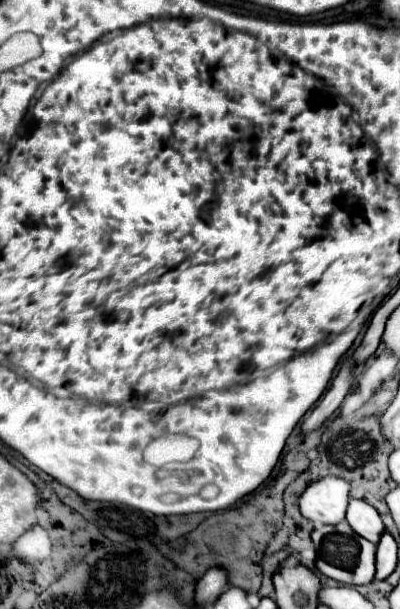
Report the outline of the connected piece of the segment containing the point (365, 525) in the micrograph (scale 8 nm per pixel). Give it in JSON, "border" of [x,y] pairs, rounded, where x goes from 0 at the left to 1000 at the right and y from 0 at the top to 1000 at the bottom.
{"border":[[[875,819],[870,839],[865,839],[865,856],[880,862],[880,869],[895,878],[910,878],[910,885],[920,885],[930,892],[945,892],[950,878],[960,875],[960,859],[955,859],[945,839],[900,819]]]}

